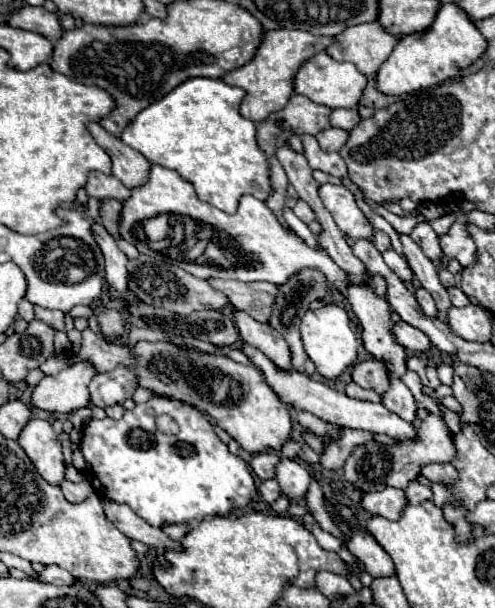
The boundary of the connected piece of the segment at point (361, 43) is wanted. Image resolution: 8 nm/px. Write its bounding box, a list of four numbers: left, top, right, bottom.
[326,22,398,76]

